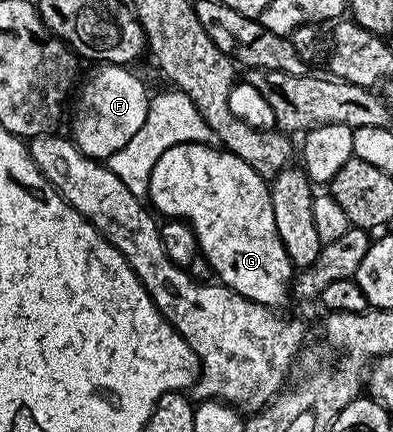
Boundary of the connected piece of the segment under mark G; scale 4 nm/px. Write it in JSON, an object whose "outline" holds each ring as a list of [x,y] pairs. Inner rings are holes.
{"outline":[[[177,144],[160,154],[160,162],[156,162],[152,170],[148,200],[159,217],[185,220],[192,226],[198,239],[199,253],[206,257],[215,277],[223,285],[252,302],[275,310],[281,309],[280,306],[286,299],[291,299],[291,283],[296,269],[280,242],[280,234],[276,234],[276,218],[272,218],[272,202],[267,181],[260,174],[256,174],[256,170],[248,166],[248,162],[218,146]]]}

